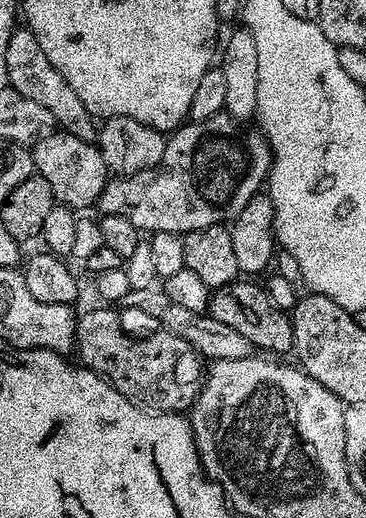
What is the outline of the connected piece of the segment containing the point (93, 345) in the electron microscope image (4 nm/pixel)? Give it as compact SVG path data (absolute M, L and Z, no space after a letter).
M117 309L90 310L78 320L77 361L111 382L130 401L154 412L186 412L202 391L204 359L180 336L165 328L147 338L133 338L122 327Z

